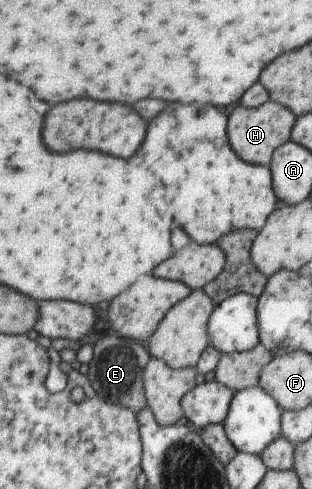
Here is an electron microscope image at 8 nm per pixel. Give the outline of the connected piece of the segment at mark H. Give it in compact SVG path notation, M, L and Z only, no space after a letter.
M270 100L256 108L235 104L230 107L229 112L228 142L231 142L232 150L235 150L239 158L244 159L244 162L268 167L274 149L290 140L296 116L291 110L288 110L288 107Z

